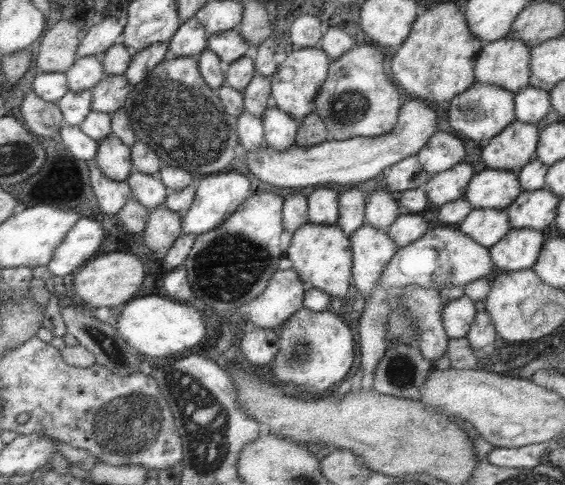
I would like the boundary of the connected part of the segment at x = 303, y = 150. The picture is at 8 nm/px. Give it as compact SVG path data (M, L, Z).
M408 97L401 105L398 121L394 129L378 137L358 136L347 140L328 140L302 147L297 143L284 151L275 150L268 145L256 151L247 151L248 169L266 183L276 187L310 187L310 185L356 185L360 181L368 181L380 171L385 173L398 161L417 155L427 141L437 132L436 111L428 101Z

